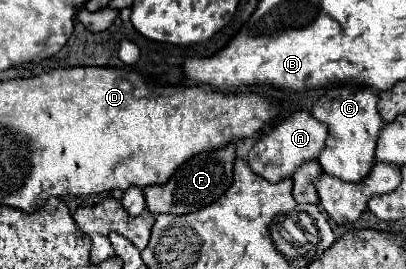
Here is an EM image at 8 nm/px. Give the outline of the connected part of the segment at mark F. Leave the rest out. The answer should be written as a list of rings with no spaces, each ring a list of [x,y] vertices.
[[[228,144],[218,150],[202,152],[190,158],[172,174],[172,178],[166,184],[144,188],[148,210],[152,214],[188,214],[216,202],[230,188],[234,180],[234,160],[236,160],[234,144]]]

